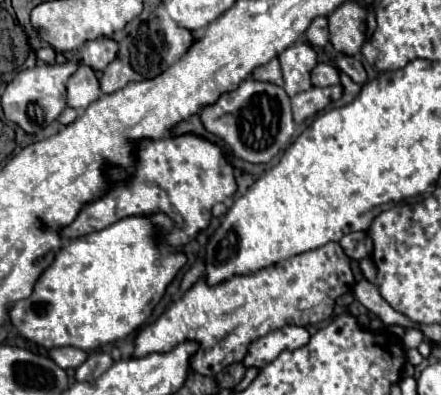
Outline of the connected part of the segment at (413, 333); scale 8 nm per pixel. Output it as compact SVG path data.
M407 328L405 331L404 337L402 338L402 342L404 347L407 349L417 348L420 343L423 341L424 335L423 333L414 328Z

